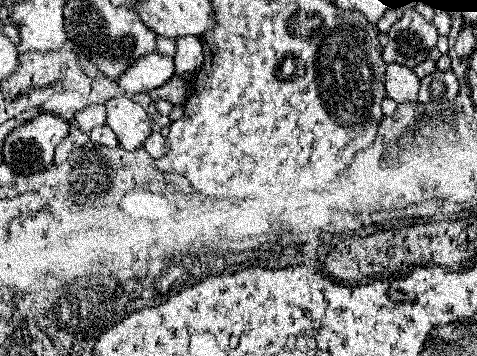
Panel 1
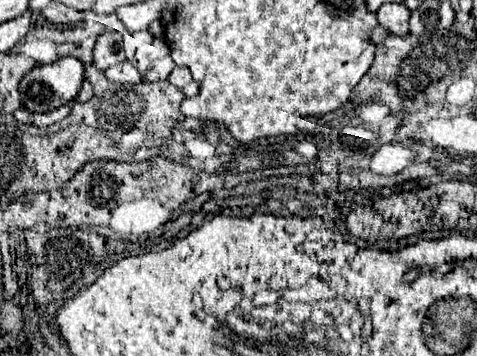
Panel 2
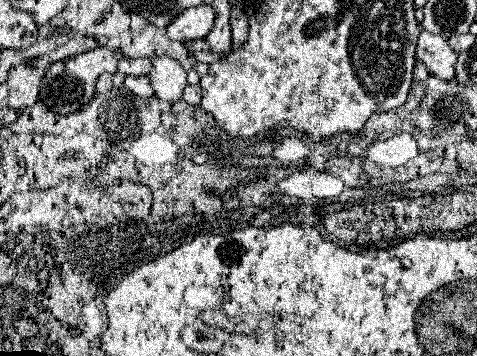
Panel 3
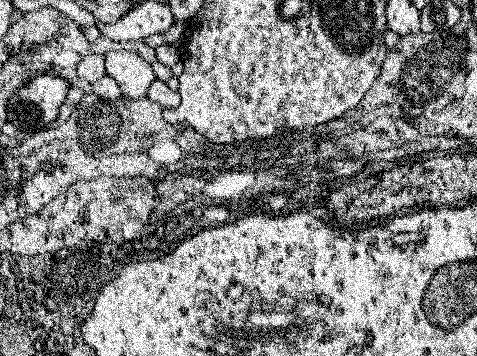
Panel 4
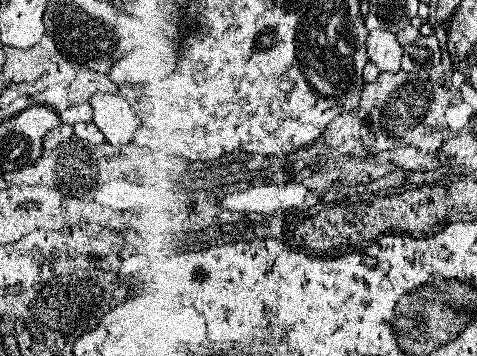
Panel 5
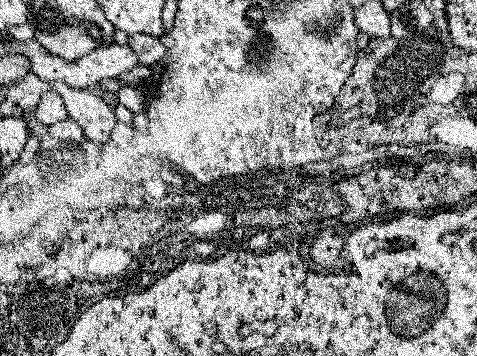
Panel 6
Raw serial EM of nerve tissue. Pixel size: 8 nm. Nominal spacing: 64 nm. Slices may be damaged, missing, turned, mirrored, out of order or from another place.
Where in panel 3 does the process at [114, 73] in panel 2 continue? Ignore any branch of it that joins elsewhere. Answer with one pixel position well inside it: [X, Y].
[139, 86]

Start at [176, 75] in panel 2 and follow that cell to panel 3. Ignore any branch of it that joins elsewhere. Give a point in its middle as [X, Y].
[192, 95]

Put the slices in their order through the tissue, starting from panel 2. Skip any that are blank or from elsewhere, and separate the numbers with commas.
2, 6, 4, 1, 5, 3

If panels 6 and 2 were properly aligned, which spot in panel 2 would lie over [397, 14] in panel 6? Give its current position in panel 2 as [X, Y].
[422, 17]

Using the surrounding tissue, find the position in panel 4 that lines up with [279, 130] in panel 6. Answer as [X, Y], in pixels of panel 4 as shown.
[291, 87]

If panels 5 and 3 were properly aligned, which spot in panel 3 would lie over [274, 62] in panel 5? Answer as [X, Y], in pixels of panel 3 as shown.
[323, 47]

